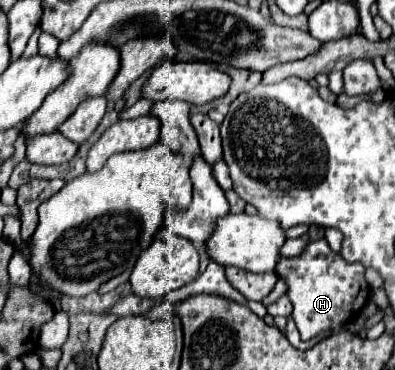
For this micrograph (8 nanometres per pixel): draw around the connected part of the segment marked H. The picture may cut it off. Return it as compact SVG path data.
M325 239L311 241L305 251L293 259L281 259L277 273L289 285L289 299L293 303L293 319L303 341L315 339L325 329L337 329L357 317L369 301L369 283L365 281L365 267L347 263L327 245Z

